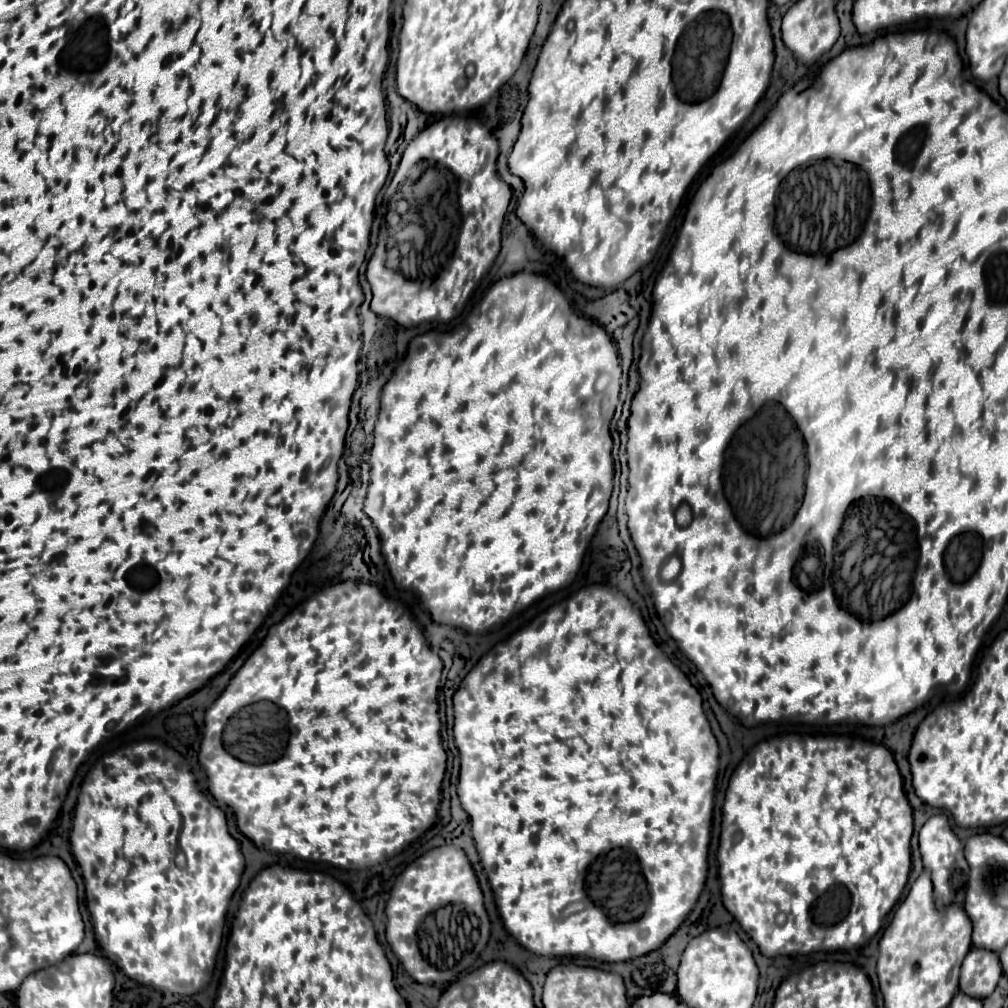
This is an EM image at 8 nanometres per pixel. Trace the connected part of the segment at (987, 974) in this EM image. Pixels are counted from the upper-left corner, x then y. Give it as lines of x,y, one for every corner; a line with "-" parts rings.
971,948
963,960
959,988
973,998
989,996
1003,976
999,956
991,950

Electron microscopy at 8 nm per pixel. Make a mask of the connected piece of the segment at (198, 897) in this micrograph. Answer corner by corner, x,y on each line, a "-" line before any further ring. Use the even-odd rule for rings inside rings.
143,740
99,759
81,784
69,840
85,880
87,908
103,954
139,984
187,996
203,990
213,974
209,970
245,860
237,840
227,830
225,814
199,790
181,754
169,746
-
179,846
185,846
185,868
175,864

